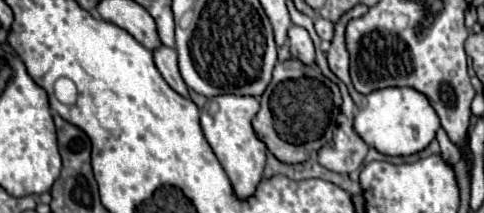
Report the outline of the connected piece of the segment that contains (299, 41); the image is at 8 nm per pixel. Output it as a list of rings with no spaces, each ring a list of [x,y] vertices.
[[[291,25],[291,29],[289,29],[289,45],[291,45],[291,55],[295,59],[299,59],[305,65],[313,65],[315,47],[313,47],[313,41],[311,41],[309,33],[303,27]]]

